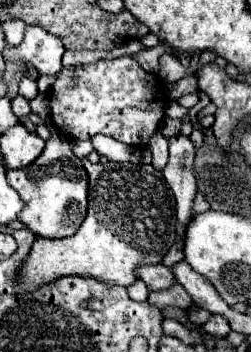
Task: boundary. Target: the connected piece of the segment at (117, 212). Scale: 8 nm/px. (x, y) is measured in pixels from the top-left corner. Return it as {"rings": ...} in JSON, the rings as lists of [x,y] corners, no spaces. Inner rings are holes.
{"rings":[[[80,158],[80,162],[90,178],[88,216],[70,238],[36,238],[24,266],[20,268],[20,282],[26,290],[34,290],[44,282],[68,274],[94,276],[110,284],[130,286],[138,280],[136,268],[144,264],[160,264],[174,244],[174,194],[160,170],[142,162],[92,164],[88,158]]]}

